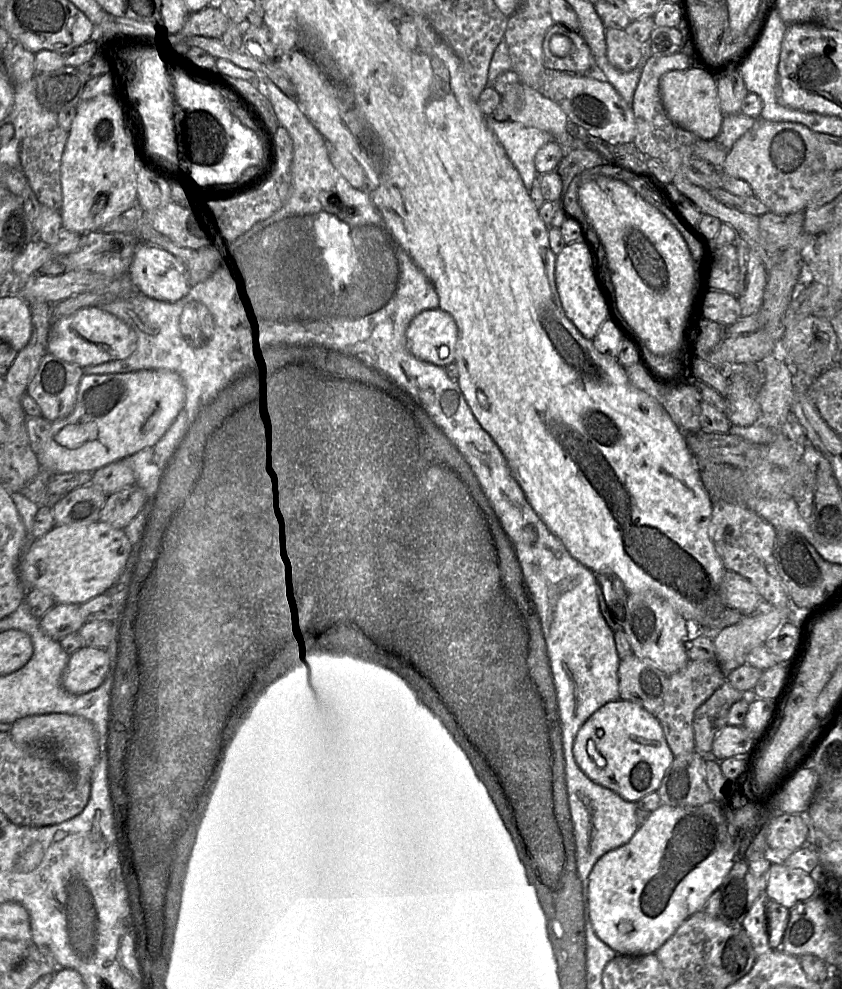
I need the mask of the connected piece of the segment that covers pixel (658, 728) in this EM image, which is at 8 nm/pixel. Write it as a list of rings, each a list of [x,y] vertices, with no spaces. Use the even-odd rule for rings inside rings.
[[[620,699],[602,706],[586,720],[577,733],[573,754],[592,781],[630,802],[657,791],[675,758],[659,720],[641,706]]]

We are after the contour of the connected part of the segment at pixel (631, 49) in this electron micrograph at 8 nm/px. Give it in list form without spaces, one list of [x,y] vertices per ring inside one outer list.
[[[606,29],[607,57],[620,71],[630,71],[640,66],[642,47],[636,46],[624,29]]]

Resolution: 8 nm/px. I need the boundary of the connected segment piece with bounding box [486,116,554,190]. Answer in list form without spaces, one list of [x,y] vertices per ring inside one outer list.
[[[487,116],[486,122],[518,170],[525,187],[530,190],[538,176],[535,156],[539,149],[554,137],[547,131],[511,120],[499,122],[492,116]]]

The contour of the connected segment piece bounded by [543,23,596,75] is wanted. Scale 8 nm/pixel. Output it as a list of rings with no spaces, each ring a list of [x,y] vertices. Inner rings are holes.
[[[553,23],[543,40],[543,63],[549,70],[563,71],[575,75],[593,72],[596,68],[591,50],[579,31],[573,31],[562,24]],[[556,34],[567,36],[573,49],[570,55],[559,57],[552,53],[550,41]]]

